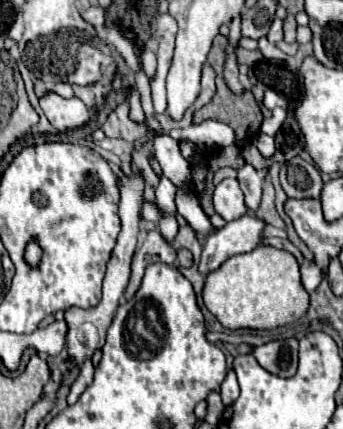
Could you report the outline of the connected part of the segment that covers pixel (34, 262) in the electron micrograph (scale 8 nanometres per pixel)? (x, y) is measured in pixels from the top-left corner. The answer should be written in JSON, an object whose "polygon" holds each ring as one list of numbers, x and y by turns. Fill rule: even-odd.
{"polygon":[[32,238,32,242,28,242,26,250,24,250,24,262,28,262,28,266,38,266,42,260,42,250,40,244]]}

